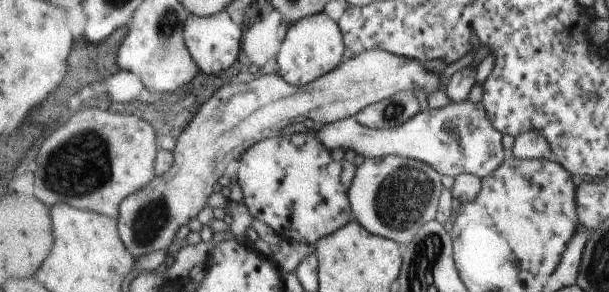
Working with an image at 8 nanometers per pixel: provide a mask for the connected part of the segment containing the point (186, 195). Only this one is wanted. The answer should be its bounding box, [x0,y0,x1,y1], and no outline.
[119,49,442,259]

